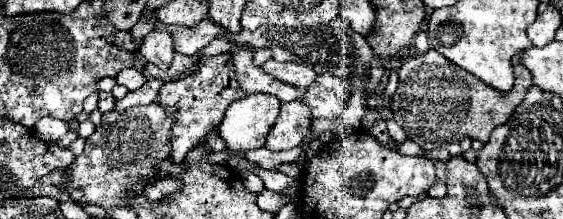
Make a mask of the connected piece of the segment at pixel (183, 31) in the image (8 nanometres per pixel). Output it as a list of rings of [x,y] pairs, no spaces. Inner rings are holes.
[[[202,20],[196,28],[184,28],[184,26],[166,26],[162,22],[154,22],[154,28],[166,30],[168,34],[172,34],[174,40],[174,50],[178,54],[184,56],[194,56],[198,50],[202,50],[204,46],[208,46],[214,38],[222,36],[222,28],[218,28],[218,24],[214,24],[212,20]]]

